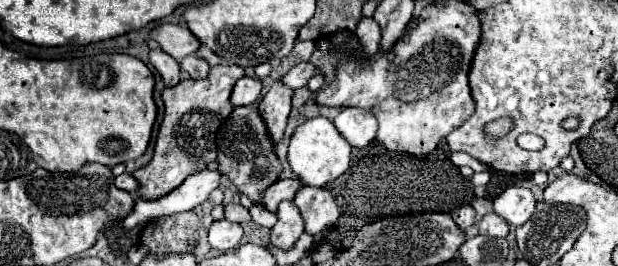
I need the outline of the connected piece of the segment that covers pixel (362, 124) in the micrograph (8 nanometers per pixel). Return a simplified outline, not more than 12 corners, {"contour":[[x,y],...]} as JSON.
{"contour":[[342,109],[334,119],[350,147],[376,137],[376,117],[364,109]]}

